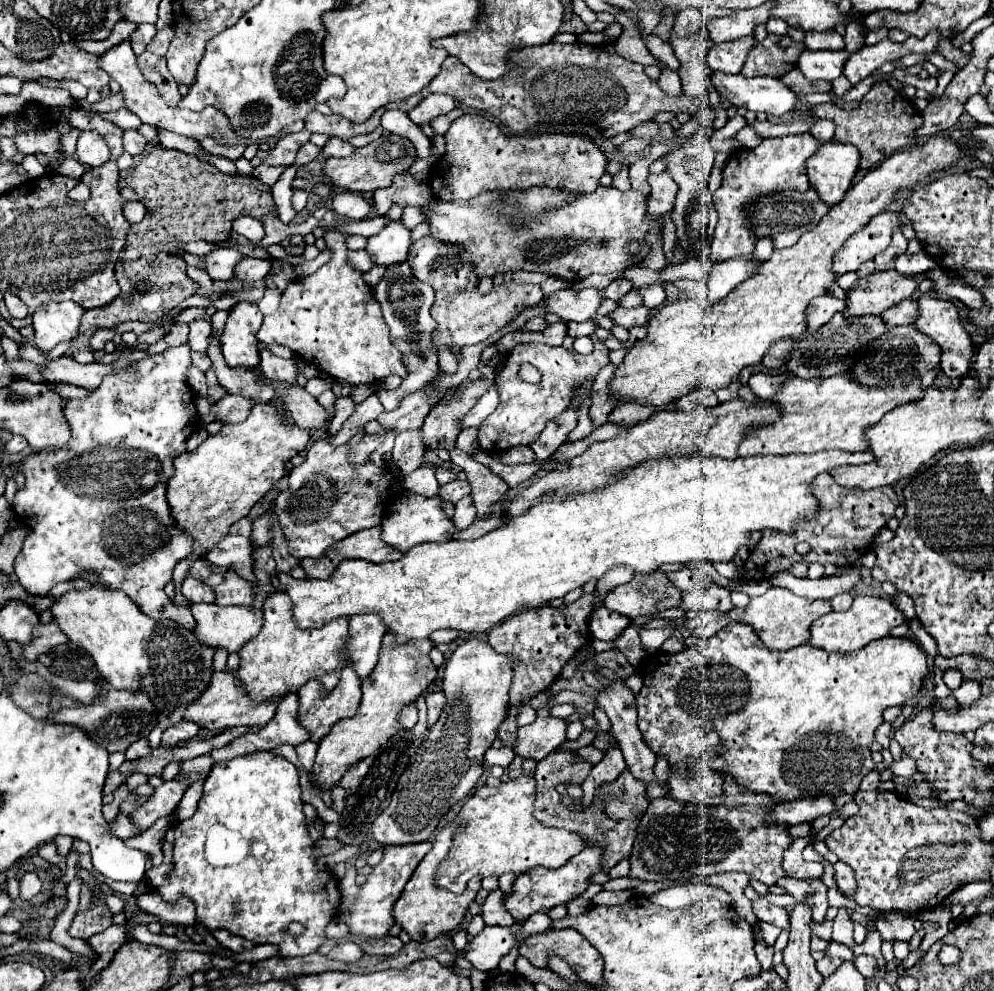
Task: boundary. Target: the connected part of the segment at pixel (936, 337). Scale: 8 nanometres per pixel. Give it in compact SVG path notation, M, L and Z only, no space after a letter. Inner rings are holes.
M924 294L922 298L918 298L918 308L920 308L920 316L918 316L914 326L918 330L922 330L924 334L928 334L940 346L940 350L942 350L940 366L942 366L944 374L950 376L950 378L962 378L964 374L968 374L972 370L974 344L972 344L970 334L962 326L962 318L960 318L960 312L954 306L954 302L938 300L938 298L932 298L932 296Z

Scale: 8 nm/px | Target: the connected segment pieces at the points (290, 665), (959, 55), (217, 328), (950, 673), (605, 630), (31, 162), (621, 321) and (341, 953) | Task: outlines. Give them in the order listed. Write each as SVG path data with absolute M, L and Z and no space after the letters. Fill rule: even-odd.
M272 592L262 606L264 622L260 634L248 640L238 652L240 666L236 678L254 700L270 700L288 692L296 692L310 678L320 680L326 690L332 690L340 678L342 668L346 666L344 658L348 650L348 618L340 616L322 628L304 630L294 622L292 608L292 600L286 592Z
M943 40L938 47L938 54L942 54L946 59L953 61L958 70L963 68L971 58L971 54L964 54L961 49L955 48L950 40Z
M218 310L210 322L212 322L212 330L214 330L214 338L216 342L220 342L220 336L222 336L222 330L224 330L224 324L226 324L226 318L228 318L228 310Z
M946 670L946 672L944 672L944 684L946 684L950 690L960 688L960 684L962 684L962 674L960 674L960 670Z
M600 606L596 608L592 614L590 614L590 620L588 620L588 628L590 628L590 634L592 638L598 638L598 640L604 640L604 642L612 642L616 640L624 628L630 624L628 618L620 616L620 614L614 614L610 612L608 608Z
M26 156L26 158L22 160L22 166L24 166L28 178L32 178L32 176L40 176L40 174L46 172L46 166L42 166L34 156Z
M644 304L634 306L634 308L618 306L614 312L610 312L610 318L612 318L618 326L624 326L624 328L644 326L644 324L648 322L648 316L650 316L650 310L648 310Z
M344 942L344 944L336 946L328 956L332 960L340 960L340 962L358 962L364 956L364 950L354 942Z

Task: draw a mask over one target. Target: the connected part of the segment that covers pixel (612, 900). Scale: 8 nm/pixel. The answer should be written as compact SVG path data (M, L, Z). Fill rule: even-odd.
M602 890L600 894L596 894L592 898L592 902L598 906L616 906L616 904L624 904L632 894L634 894L634 890L618 890L618 892Z

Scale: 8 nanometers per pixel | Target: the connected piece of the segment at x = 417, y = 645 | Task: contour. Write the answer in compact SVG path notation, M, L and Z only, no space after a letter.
M386 632L382 640L382 652L376 668L368 678L362 680L362 700L358 714L352 718L344 718L332 726L332 730L318 742L318 752L314 760L312 772L316 774L316 784L324 784L324 788L332 788L352 762L366 758L376 752L378 746L386 742L398 730L398 716L404 706L414 704L418 696L432 690L436 684L438 668L428 658L428 652L434 648L430 638L410 640L406 644L394 646L394 634Z

